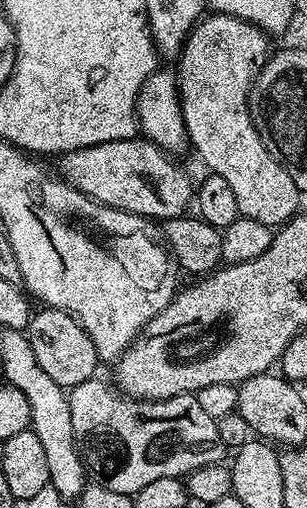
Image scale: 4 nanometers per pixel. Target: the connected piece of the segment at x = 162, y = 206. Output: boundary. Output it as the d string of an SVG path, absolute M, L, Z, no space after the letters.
M146 138L133 140L114 140L101 142L97 146L85 146L72 152L62 153L63 160L57 165L63 179L68 180L81 194L93 198L110 208L125 210L129 214L146 216L148 220L162 222L172 220L174 216L184 215L187 207L193 204L193 180L187 177L187 172L178 164L174 155L165 153Z

